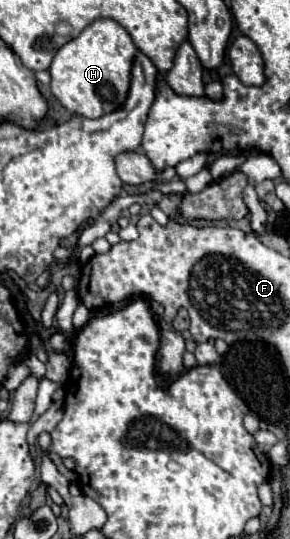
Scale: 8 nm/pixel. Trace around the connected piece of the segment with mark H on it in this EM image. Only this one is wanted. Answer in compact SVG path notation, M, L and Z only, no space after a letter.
M102 18L82 30L82 34L64 44L50 66L52 94L72 114L84 118L100 118L124 106L130 90L132 64L138 50L130 34L114 20Z

